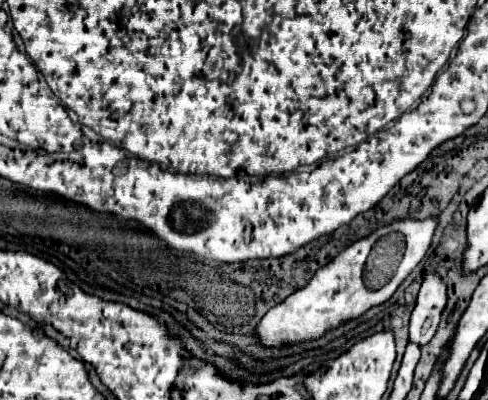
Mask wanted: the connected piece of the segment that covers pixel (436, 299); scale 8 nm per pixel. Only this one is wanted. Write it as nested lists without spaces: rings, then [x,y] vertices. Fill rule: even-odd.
[[[427,274],[419,290],[415,310],[411,314],[409,340],[417,342],[419,346],[427,344],[439,326],[445,306],[447,306],[445,280],[439,274]]]

